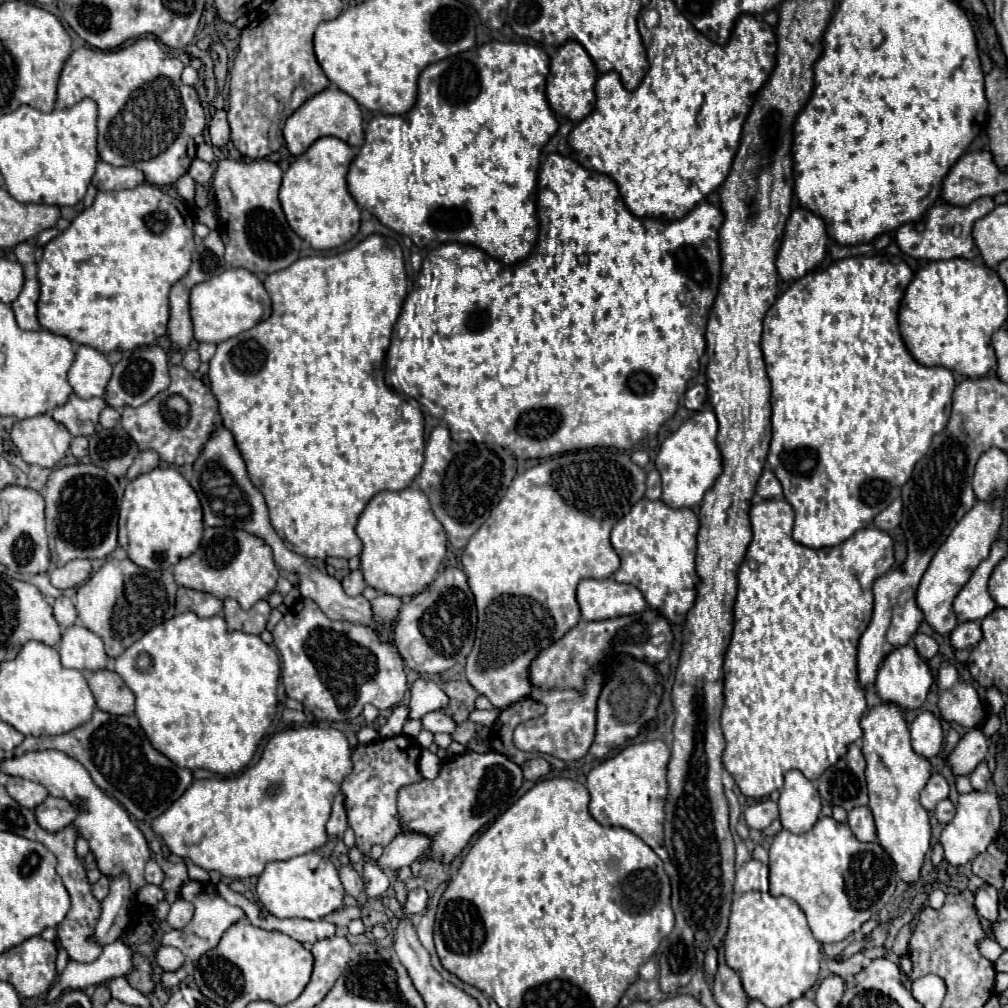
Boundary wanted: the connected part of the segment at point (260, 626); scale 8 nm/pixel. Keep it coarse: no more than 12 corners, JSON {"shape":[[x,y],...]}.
{"shape":[[224,601],[230,631],[260,635],[270,615],[268,601],[242,611],[238,601]]}

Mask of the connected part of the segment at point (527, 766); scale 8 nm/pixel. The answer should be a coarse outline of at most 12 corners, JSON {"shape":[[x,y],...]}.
{"shape":[[542,757],[530,759],[522,765],[524,779],[538,781],[550,771]]}

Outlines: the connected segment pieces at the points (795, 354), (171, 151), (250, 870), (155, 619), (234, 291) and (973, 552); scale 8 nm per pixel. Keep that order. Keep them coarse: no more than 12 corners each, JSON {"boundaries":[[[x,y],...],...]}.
{"boundaries":[[[848,257],[764,317],[768,463],[794,541],[882,513],[954,377],[898,331],[900,257]],[[156,39],[76,49],[56,109],[98,105],[104,163],[172,187],[206,111]],[[276,733],[152,829],[230,879],[326,843],[344,733]],[[108,559],[78,587],[80,623],[118,657],[174,609],[176,581]],[[238,269],[190,293],[194,339],[222,343],[268,319],[258,275]],[[976,501],[932,557],[916,591],[942,637],[952,601],[988,557],[1004,503]]]}

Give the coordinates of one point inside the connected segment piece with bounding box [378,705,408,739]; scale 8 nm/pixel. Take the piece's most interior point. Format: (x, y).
(396, 721)

